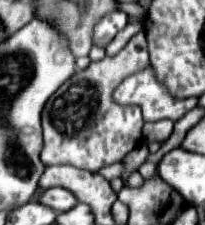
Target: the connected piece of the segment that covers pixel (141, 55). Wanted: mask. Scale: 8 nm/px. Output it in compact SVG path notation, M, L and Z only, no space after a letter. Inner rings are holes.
M144 31L136 33L128 45L114 57L104 57L102 61L90 63L82 71L76 71L46 103L44 111L42 111L42 127L44 127L44 149L42 149L42 163L48 165L74 165L86 171L100 171L106 165L112 163L120 163L134 147L140 145L142 141L142 111L138 105L116 105L112 101L112 93L114 87L118 87L118 83L122 83L122 79L126 79L128 75L132 75L134 71L140 71L142 67L148 65L148 51L146 51L146 37Z

